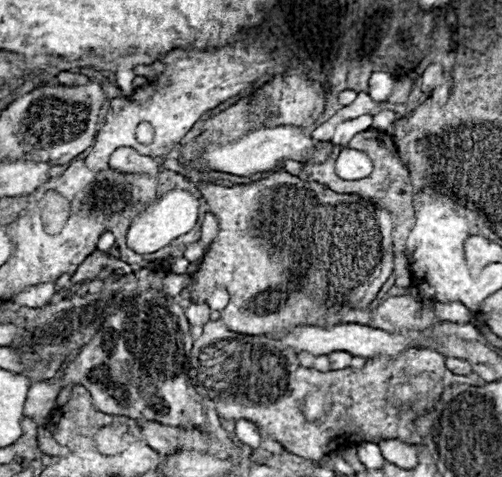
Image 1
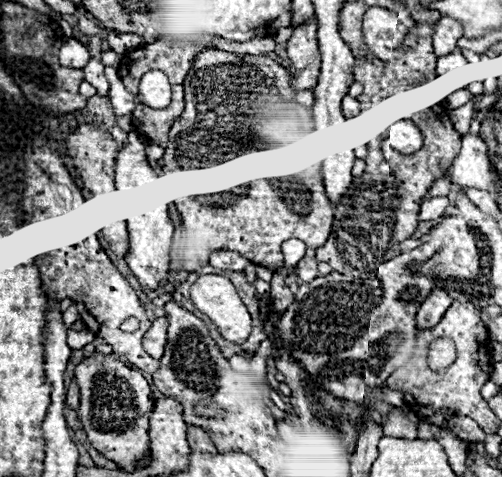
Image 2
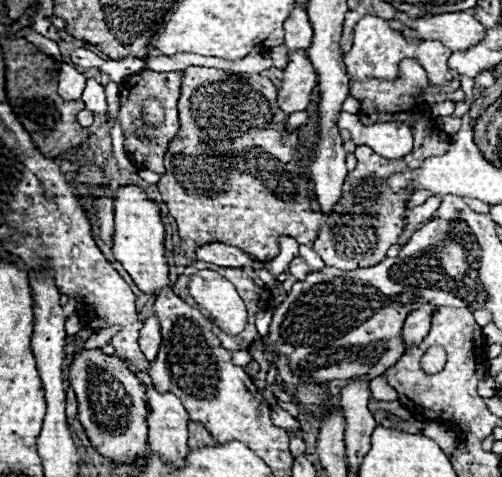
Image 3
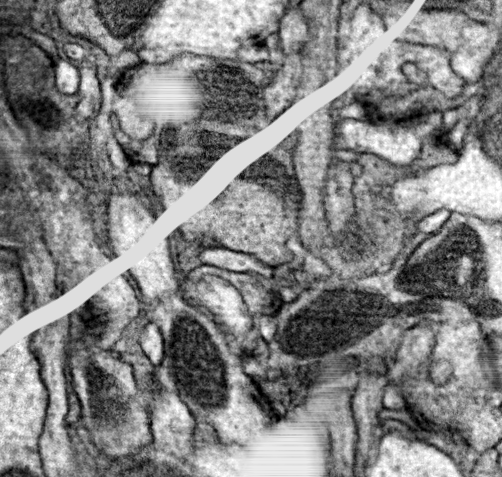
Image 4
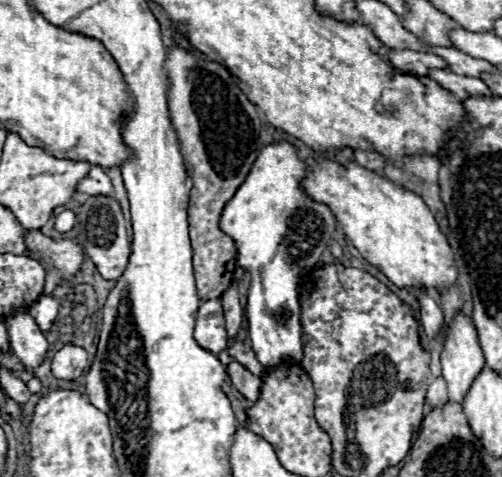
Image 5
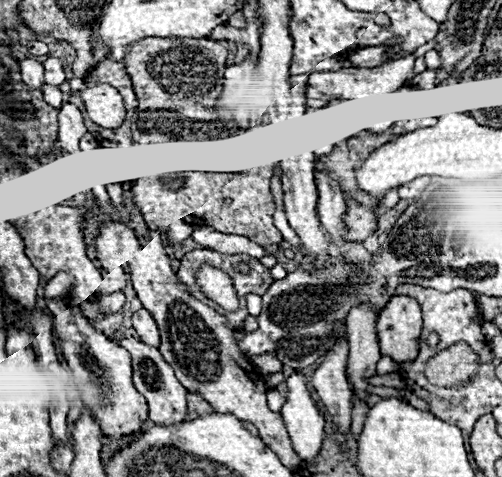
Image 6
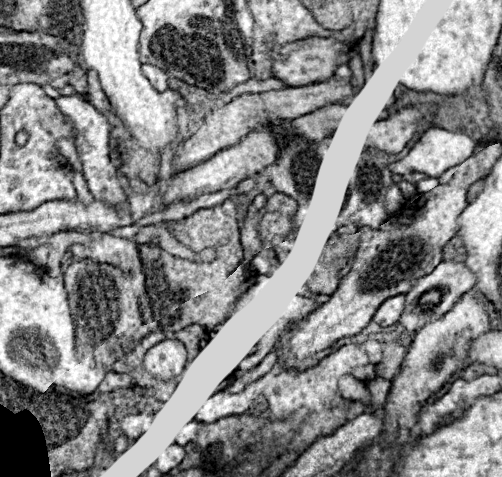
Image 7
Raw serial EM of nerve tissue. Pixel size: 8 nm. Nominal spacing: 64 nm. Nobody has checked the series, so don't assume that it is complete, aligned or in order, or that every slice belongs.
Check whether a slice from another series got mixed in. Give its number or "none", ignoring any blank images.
5

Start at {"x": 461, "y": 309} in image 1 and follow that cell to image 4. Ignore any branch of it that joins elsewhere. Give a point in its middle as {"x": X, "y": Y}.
{"x": 295, "y": 35}

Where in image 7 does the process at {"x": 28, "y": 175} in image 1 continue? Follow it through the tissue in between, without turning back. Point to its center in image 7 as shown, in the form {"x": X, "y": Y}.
{"x": 449, "y": 280}

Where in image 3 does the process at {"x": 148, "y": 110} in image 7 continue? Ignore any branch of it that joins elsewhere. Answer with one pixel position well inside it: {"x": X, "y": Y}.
{"x": 464, "y": 172}

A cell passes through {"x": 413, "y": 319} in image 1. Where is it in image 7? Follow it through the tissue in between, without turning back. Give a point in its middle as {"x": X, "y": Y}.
{"x": 119, "y": 251}

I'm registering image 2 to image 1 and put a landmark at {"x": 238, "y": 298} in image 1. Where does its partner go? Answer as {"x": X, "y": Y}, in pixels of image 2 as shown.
{"x": 295, "y": 229}

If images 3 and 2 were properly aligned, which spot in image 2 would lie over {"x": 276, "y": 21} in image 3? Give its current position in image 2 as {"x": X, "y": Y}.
{"x": 283, "y": 4}

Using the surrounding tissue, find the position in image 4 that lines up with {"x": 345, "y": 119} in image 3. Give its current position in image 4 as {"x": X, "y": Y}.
{"x": 350, "y": 125}

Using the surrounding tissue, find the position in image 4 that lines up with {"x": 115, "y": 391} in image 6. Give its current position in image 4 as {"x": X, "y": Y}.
{"x": 116, "y": 402}

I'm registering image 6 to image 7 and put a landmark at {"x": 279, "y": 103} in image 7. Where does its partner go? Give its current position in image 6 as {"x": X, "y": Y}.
{"x": 361, "y": 298}

